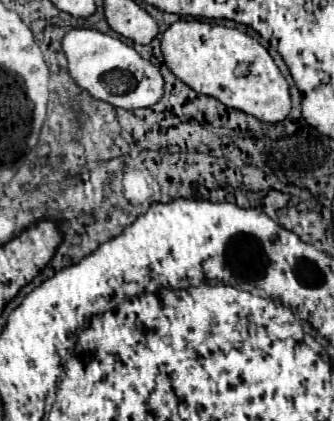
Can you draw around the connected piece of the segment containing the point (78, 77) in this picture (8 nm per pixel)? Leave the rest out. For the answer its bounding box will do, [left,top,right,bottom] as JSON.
[62,28,164,110]

